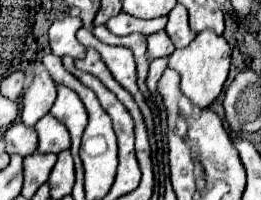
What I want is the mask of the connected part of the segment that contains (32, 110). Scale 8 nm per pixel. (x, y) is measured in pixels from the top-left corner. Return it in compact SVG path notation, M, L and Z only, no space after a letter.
M47 72L37 74L23 94L23 110L21 110L23 124L33 126L39 118L43 118L51 110L55 96L57 90L51 76Z

